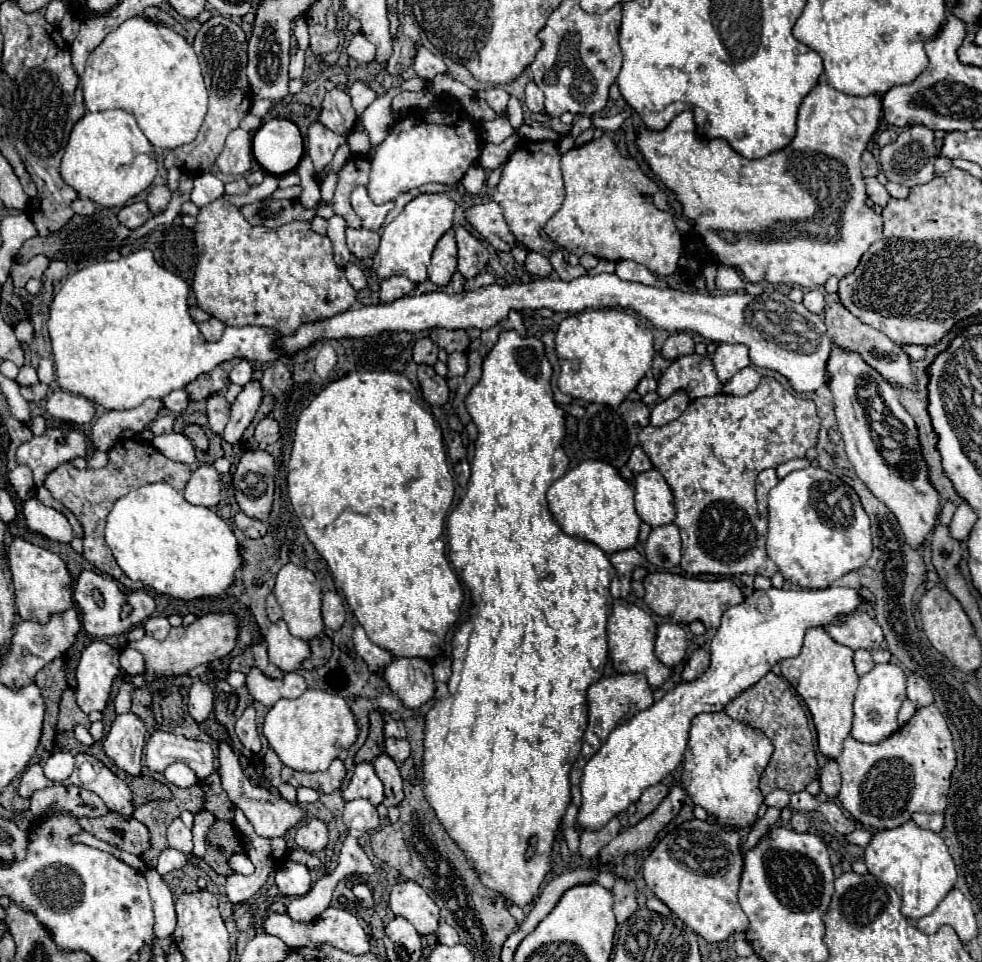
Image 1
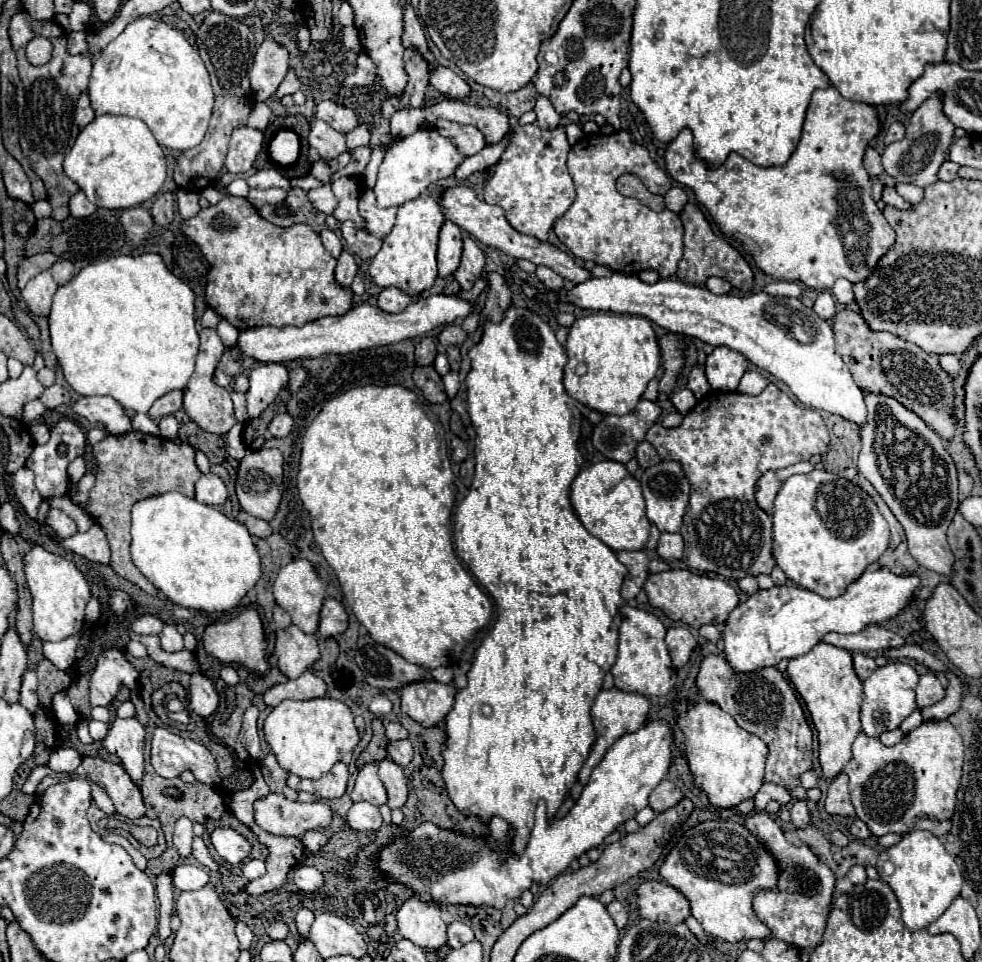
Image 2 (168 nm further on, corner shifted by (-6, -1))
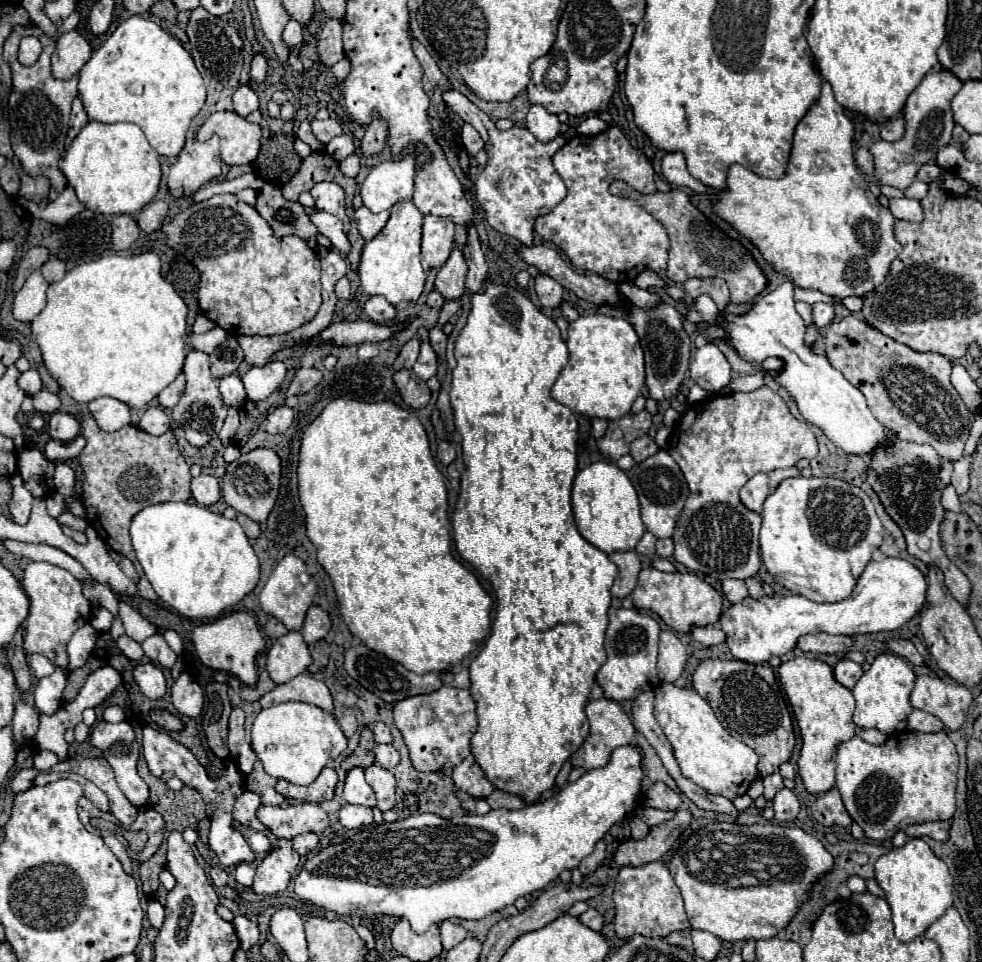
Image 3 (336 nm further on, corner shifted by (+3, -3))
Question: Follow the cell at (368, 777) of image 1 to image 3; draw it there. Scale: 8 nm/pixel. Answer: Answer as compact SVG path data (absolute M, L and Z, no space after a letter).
M356 767L346 775L346 787L344 787L342 797L346 803L352 803L352 805L376 807L376 795L364 779L364 769Z

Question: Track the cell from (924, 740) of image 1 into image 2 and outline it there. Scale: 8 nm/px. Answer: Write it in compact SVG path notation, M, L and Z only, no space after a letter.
M927 721L921 723L915 731L907 733L901 743L885 747L877 737L867 737L863 731L853 743L853 759L843 769L849 775L849 789L855 813L861 821L867 823L869 831L875 837L887 833L909 833L917 819L951 819L957 803L957 789L963 773L963 741L957 729L949 721Z

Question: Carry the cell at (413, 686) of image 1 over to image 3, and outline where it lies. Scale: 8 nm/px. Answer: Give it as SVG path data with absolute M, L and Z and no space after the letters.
M446 685L428 695L414 695L394 703L394 723L400 729L412 765L418 771L442 771L446 763L456 767L464 757L468 757L470 737L478 727L476 705L470 691Z

